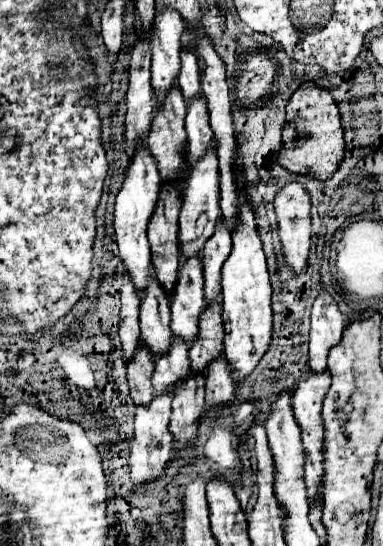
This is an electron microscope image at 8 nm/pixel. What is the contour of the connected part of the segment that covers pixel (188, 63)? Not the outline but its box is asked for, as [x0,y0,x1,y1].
[178,50,200,104]

